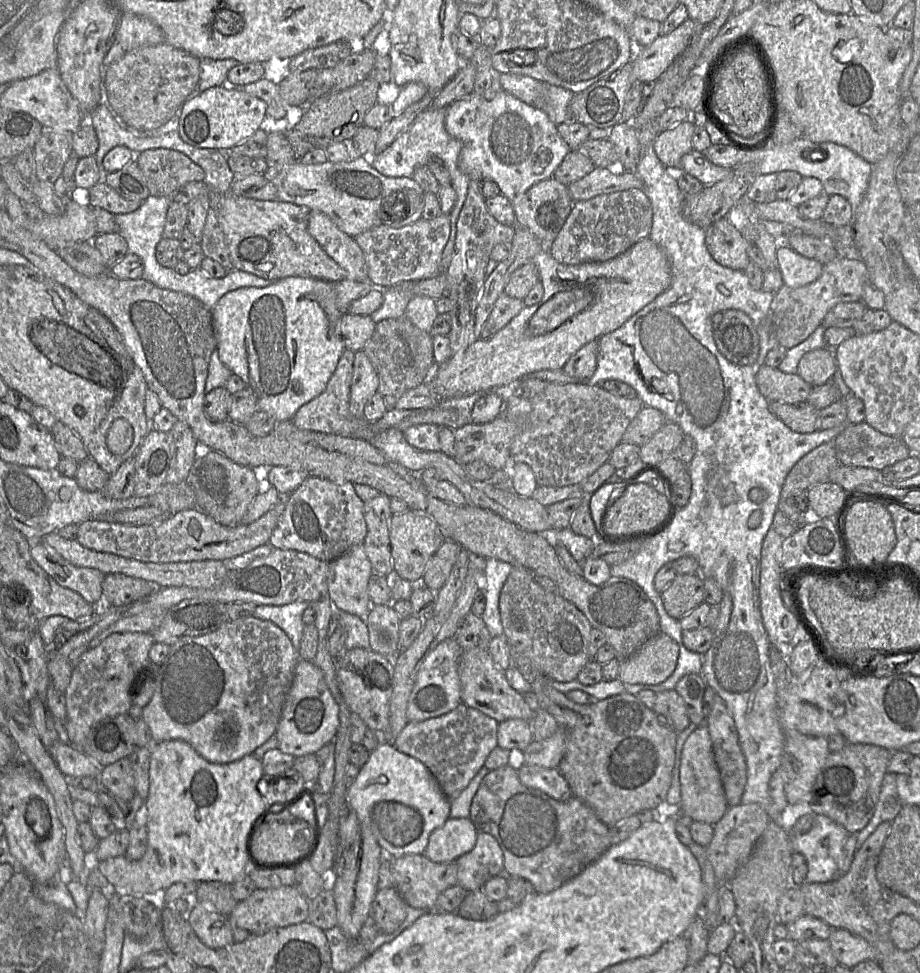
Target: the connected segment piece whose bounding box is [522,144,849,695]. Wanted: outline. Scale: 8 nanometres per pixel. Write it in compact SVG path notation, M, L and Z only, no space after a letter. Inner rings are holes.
M651 144L649 147L644 147L643 150L641 151L641 156L640 156L640 160L638 163L638 166L635 170L636 175L643 181L644 183L644 187L643 187L643 192L645 193L645 195L649 198L651 205L652 205L652 210L653 210L653 223L652 223L652 227L651 227L651 231L649 234L649 238L654 241L666 254L670 265L671 265L671 284L669 286L669 288L667 290L665 290L663 293L661 293L659 296L657 296L652 302L650 302L649 304L647 304L646 306L644 306L640 311L638 311L636 314L634 314L630 319L628 319L623 325L621 325L619 328L617 328L616 330L609 332L607 334L605 334L604 336L600 337L598 339L598 354L597 354L597 366L595 369L595 372L593 373L593 375L588 378L585 381L580 381L578 378L572 377L570 375L568 375L566 372L564 372L563 368L562 369L557 369L557 370L541 370L541 371L537 371L537 372L533 372L531 374L528 374L522 378L528 378L528 379L539 379L539 380L543 380L543 381L547 381L547 382L552 382L552 383L558 383L558 384L567 384L567 383L586 383L589 385L600 385L607 381L607 380L619 380L622 381L628 385L630 385L637 393L637 397L643 402L643 404L645 406L649 406L652 408L656 408L659 411L661 411L666 420L668 422L672 422L676 425L678 425L681 430L683 431L685 436L689 436L691 437L695 444L696 444L696 452L695 455L692 459L692 461L689 463L689 465L687 466L687 471L691 477L691 483L692 483L692 490L691 490L691 495L689 498L689 501L687 503L687 505L683 508L678 508L676 515L672 521L672 523L665 529L663 530L661 533L646 539L645 541L638 543L638 549L635 552L635 554L633 556L631 556L629 559L627 559L626 561L617 564L617 565L612 565L610 567L610 571L611 571L611 576L616 576L616 577L622 577L622 578L627 578L629 580L634 581L638 586L640 586L643 591L646 593L646 595L649 597L649 599L653 602L653 604L655 605L655 608L657 610L657 613L659 615L659 620L660 620L660 631L669 635L679 646L679 656L678 656L678 660L677 660L677 665L676 668L674 670L674 672L672 673L672 675L667 678L664 682L660 683L660 684L656 684L656 685L651 685L651 684L624 684L624 687L626 689L626 692L636 695L637 693L639 693L642 690L651 690L654 691L655 693L659 693L662 691L666 691L666 690L673 690L675 689L675 686L677 684L677 682L686 674L701 674L701 670L702 670L702 663L703 663L703 655L700 655L698 653L692 652L690 650L688 650L684 644L683 644L683 640L682 640L682 634L683 634L683 629L680 625L679 620L676 620L672 617L670 617L667 612L664 609L662 600L661 600L661 593L657 592L655 590L654 587L654 578L656 573L667 563L672 563L676 560L678 560L681 557L684 556L690 556L693 557L697 560L698 564L699 564L699 574L705 579L705 578L712 578L714 579L717 584L720 586L720 588L725 591L727 590L727 588L729 587L730 584L730 578L731 578L731 568L732 568L732 560L734 556L737 556L737 551L741 550L745 556L745 570L748 570L749 567L759 567L759 575L758 575L758 570L756 570L754 577L753 577L753 581L754 581L754 587L756 589L756 593L759 590L759 595L760 595L760 574L761 574L761 553L762 553L762 544L763 544L763 540L767 534L767 532L769 531L769 529L772 526L773 523L773 519L774 519L774 515L776 513L776 511L778 510L778 503L780 501L780 496L781 496L781 490L783 487L783 484L785 482L785 479L788 475L788 473L790 472L790 470L793 468L793 466L806 454L808 454L809 452L811 452L812 450L814 450L815 448L819 447L820 445L830 442L830 441L834 441L835 438L846 428L847 424L846 423L844 425L838 426L838 427L834 427L831 429L827 429L827 430L817 430L814 431L812 433L797 433L792 431L790 428L788 428L780 419L778 419L769 409L769 401L760 393L757 384L756 384L756 380L755 380L755 371L756 371L756 367L759 367L761 365L764 365L764 361L765 361L765 357L767 355L767 353L773 349L777 342L776 342L776 338L773 337L771 335L771 337L769 337L768 333L766 332L766 329L764 330L759 324L764 321L765 319L770 317L770 314L772 312L772 302L773 299L775 297L776 293L770 293L770 292L764 292L763 290L754 290L749 283L749 280L745 274L744 271L740 271L740 270L733 270L727 267L723 267L720 264L718 264L713 257L710 255L707 247L706 247L706 242L705 242L705 238L706 238L706 229L700 228L698 226L695 226L693 224L691 224L690 222L688 222L682 215L682 204L684 201L684 196L683 193L680 191L680 189L678 188L677 185L677 181L675 178L675 171L669 170L668 168L666 168L658 159L658 157L656 156L654 149L653 149L653 144ZM729 309L735 309L735 310L740 310L744 313L746 313L749 318L752 320L753 324L755 327L758 326L757 333L759 335L759 343L760 343L760 349L759 349L759 355L756 361L756 367L754 366L739 366L739 365L735 365L733 363L731 363L730 361L728 361L717 349L715 341L714 341L714 330L711 326L711 317L713 314L717 313L717 312L724 312L726 310ZM755 511L760 511L762 514L762 521L760 523L760 525L756 528L756 529L750 529L748 527L748 519L750 517L750 515L755 512Z

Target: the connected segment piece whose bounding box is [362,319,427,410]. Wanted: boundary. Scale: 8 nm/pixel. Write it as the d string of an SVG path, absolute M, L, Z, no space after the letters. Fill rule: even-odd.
M386 319L376 323L371 338L362 351L372 363L378 379L377 392L383 397L387 409L393 409L397 400L407 391L415 388L427 379L414 365L410 348L401 334L400 319Z

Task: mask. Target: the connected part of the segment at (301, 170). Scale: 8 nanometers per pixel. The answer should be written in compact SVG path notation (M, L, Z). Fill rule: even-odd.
M358 157L353 161L346 162L330 162L326 161L319 164L303 164L300 161L279 167L278 175L273 179L272 183L277 188L277 199L279 201L290 202L299 206L307 206L311 210L318 210L326 214L335 225L344 233L351 237L356 237L364 233L365 231L372 229L374 227L387 224L393 228L402 228L404 226L410 225L422 218L422 212L424 207L424 194L425 191L422 187L412 179L412 177L387 177L379 173L370 162L368 157ZM411 192L412 196L420 195L420 205L418 213L409 216L411 213L410 199L407 195ZM384 207L384 214L388 219L399 219L401 216L400 212L407 210L403 220L390 222L390 220L383 221L380 217L380 212Z

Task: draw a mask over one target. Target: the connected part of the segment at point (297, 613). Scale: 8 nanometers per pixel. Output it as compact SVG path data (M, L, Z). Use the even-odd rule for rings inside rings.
M303 600L281 606L258 605L252 616L258 619L271 621L279 626L299 652L305 626L302 621L302 615L308 607L309 603Z

